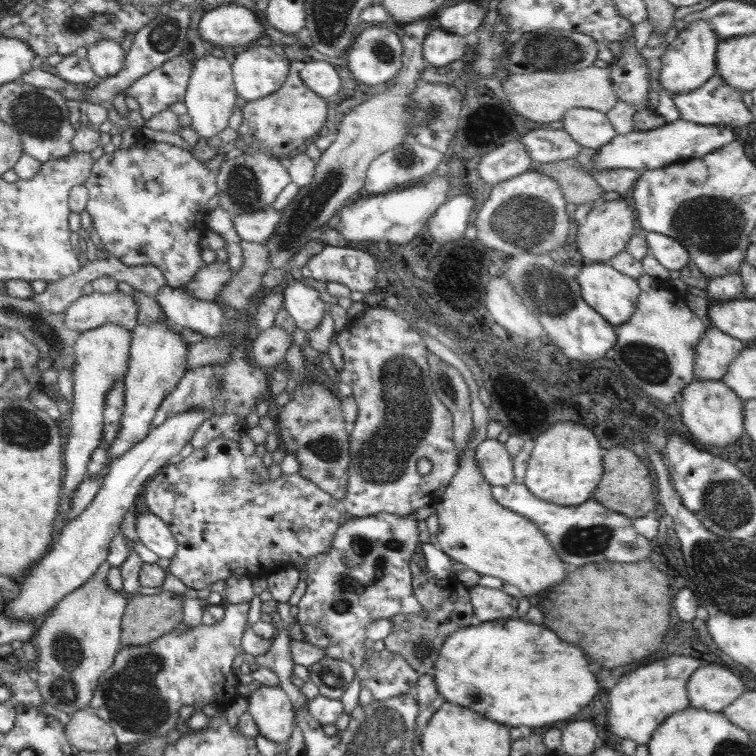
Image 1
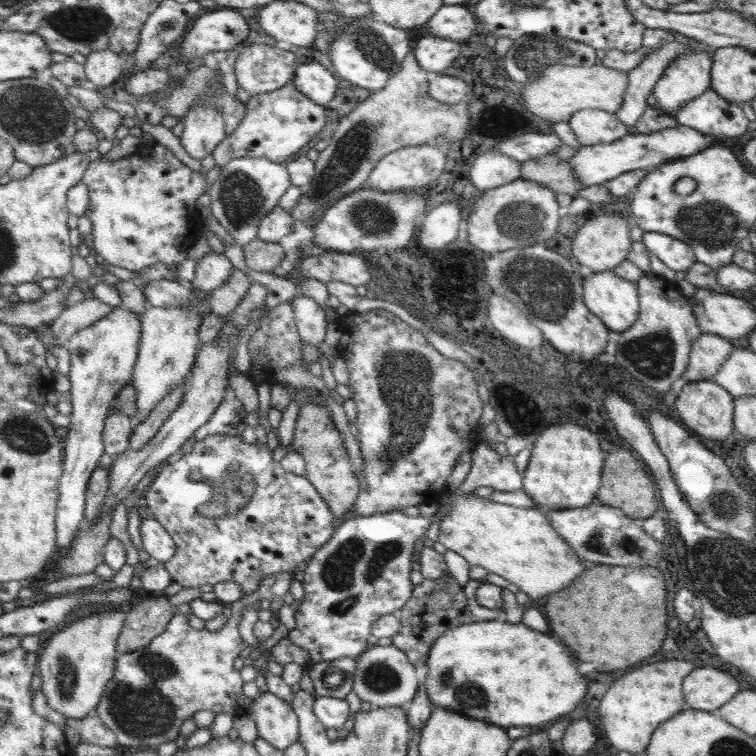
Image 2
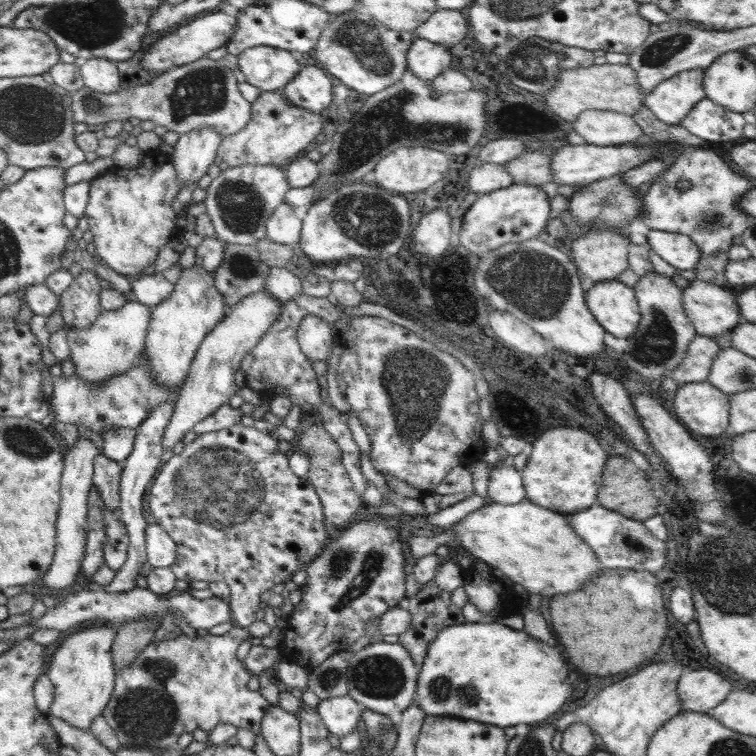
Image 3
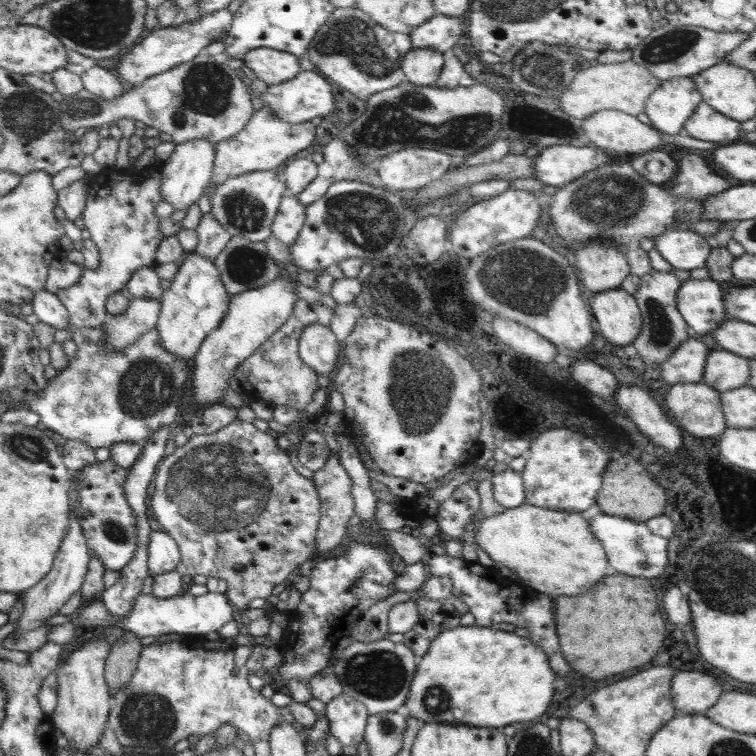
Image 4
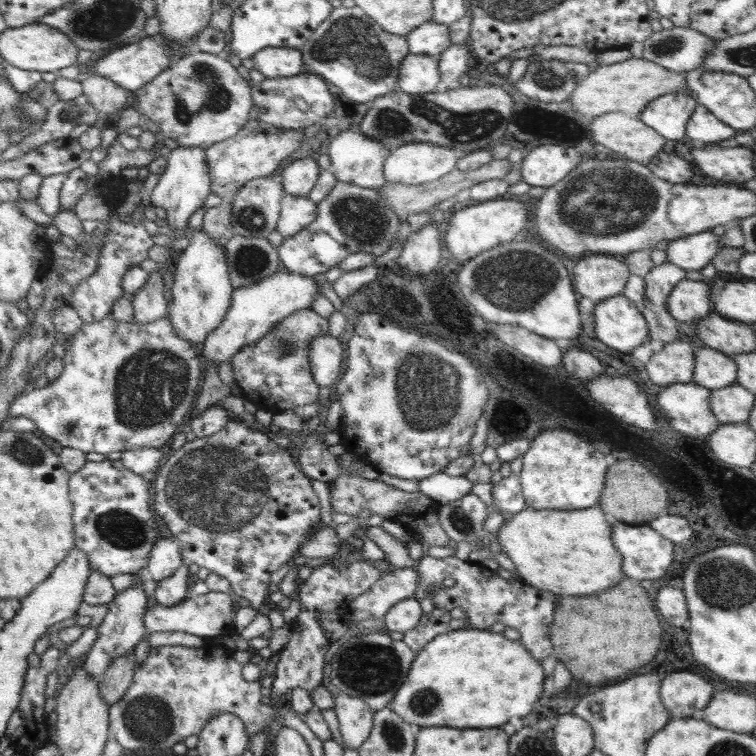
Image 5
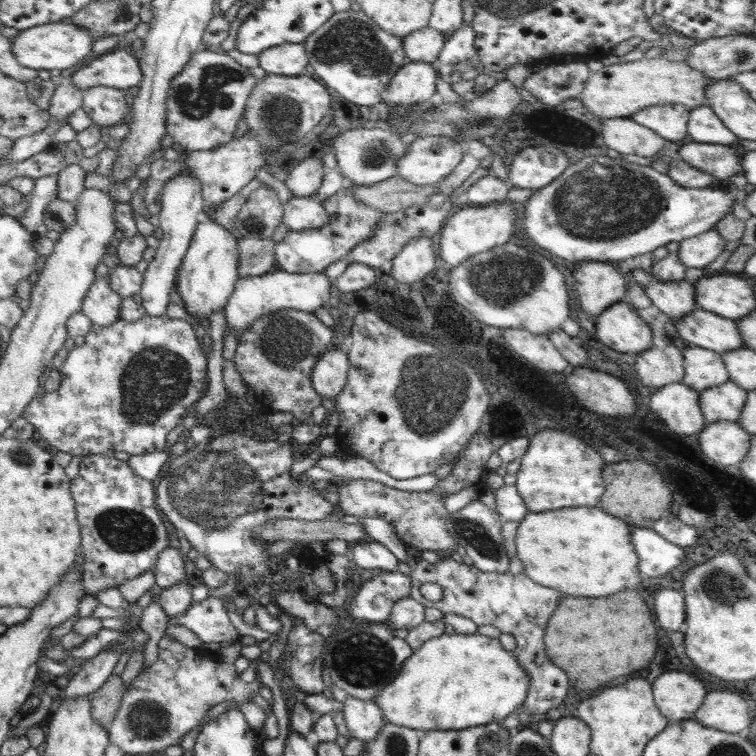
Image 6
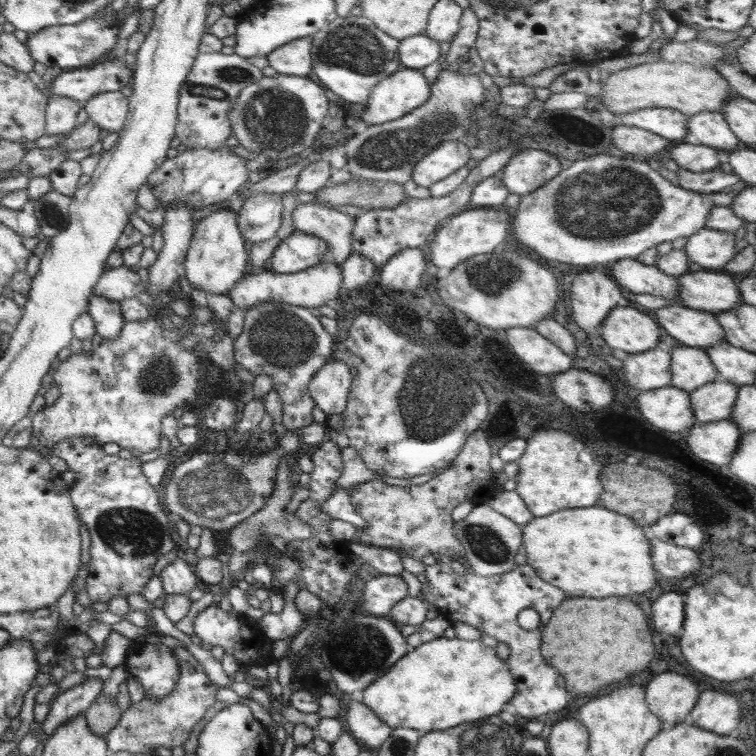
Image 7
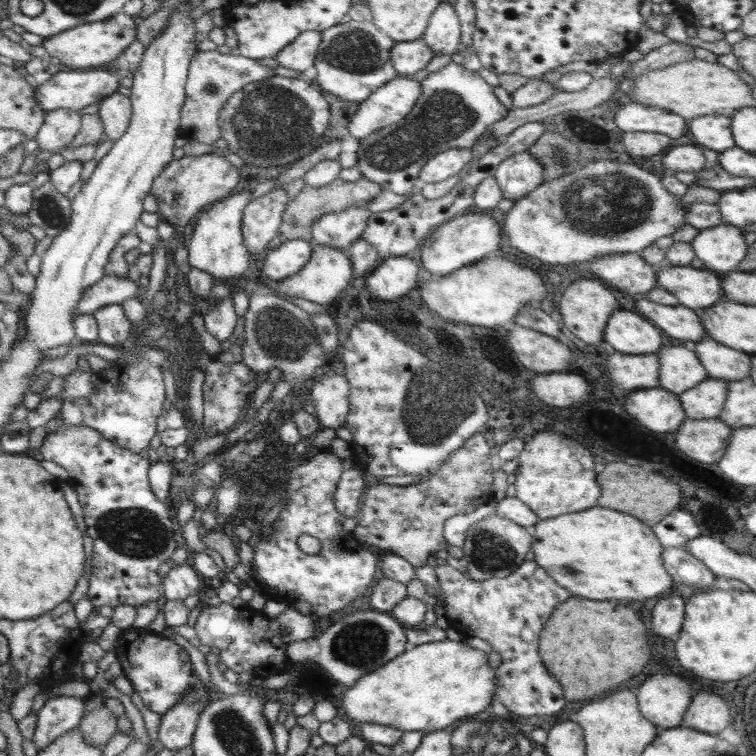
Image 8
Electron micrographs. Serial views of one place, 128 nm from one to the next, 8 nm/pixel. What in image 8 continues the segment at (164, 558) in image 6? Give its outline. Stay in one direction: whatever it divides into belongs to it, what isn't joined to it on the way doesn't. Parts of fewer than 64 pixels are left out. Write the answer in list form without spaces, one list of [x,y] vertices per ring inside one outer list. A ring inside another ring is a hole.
[[[190,563],[174,566],[162,579],[165,597],[183,601],[187,596],[198,594],[198,575]]]

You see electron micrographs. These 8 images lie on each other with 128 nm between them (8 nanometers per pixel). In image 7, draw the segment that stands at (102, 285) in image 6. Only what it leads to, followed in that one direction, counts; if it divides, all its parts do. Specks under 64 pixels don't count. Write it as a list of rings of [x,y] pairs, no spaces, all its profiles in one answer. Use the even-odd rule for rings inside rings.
[[[90,295],[87,312],[93,318],[97,333],[108,340],[115,339],[122,330],[125,318],[119,302],[100,295]]]

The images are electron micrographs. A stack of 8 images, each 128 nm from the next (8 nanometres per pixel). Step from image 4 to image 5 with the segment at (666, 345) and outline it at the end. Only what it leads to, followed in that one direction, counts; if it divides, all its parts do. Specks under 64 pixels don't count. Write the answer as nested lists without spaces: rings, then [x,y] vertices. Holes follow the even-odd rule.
[[[665,261],[654,265],[652,270],[643,277],[645,280],[645,302],[639,309],[644,315],[649,330],[649,341],[660,340],[665,345],[678,338],[677,320],[666,308],[670,291],[686,278],[686,270],[678,268],[675,264]]]

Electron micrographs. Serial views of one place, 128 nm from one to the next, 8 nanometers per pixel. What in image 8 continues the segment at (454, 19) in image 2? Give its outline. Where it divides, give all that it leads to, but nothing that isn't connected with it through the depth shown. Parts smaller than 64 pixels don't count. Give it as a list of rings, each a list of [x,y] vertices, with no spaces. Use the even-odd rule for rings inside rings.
[[[424,39],[395,42],[390,51],[390,62],[399,75],[413,77],[433,59],[433,50]]]

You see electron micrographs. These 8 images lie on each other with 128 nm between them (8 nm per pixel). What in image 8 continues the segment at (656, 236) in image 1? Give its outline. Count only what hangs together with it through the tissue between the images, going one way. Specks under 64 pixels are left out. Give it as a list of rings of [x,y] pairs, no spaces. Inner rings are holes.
[[[728,223],[699,231],[691,241],[695,257],[713,272],[734,271],[746,256],[748,245],[742,229]]]

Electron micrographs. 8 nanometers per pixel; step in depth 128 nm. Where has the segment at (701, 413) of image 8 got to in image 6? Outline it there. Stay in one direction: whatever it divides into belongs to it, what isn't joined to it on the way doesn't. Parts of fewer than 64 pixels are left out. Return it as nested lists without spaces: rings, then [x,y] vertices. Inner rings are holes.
[[[732,381],[700,391],[698,402],[705,423],[737,422],[746,397],[747,391]]]

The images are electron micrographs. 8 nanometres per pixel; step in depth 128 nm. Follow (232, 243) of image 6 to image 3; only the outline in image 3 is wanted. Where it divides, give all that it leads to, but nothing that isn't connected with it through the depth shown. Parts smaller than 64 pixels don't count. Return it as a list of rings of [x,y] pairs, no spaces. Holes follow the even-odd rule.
[[[195,264],[184,269],[169,297],[152,308],[145,354],[149,358],[149,369],[159,384],[178,388],[190,370],[196,351],[204,337],[225,316],[223,296],[214,284],[214,277],[204,266]]]

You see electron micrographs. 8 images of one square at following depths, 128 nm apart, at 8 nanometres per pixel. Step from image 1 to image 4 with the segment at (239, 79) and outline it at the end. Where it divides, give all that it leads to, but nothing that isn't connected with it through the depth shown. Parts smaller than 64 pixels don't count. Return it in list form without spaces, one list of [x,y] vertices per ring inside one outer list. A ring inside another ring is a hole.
[[[273,48],[249,50],[243,61],[258,79],[268,85],[287,82],[300,72],[296,55]]]

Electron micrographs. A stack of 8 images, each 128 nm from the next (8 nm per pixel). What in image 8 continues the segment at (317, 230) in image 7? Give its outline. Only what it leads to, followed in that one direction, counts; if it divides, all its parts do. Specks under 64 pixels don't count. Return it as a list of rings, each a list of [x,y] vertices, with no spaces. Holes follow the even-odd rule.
[[[354,206],[324,214],[311,224],[311,241],[348,250],[351,244],[361,238],[370,216],[372,213],[367,206]]]

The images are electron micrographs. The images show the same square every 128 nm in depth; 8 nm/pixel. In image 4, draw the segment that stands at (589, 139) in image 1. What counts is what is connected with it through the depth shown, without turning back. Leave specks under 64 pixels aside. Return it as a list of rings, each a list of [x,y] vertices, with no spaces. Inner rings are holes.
[[[599,110],[584,119],[585,135],[596,147],[621,156],[636,156],[662,144],[660,133],[620,110]]]

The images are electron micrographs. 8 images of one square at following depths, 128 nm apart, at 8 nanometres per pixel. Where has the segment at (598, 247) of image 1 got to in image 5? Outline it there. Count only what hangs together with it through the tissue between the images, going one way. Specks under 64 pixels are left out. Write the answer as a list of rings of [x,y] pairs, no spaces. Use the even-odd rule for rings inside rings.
[[[591,253],[578,260],[574,266],[573,289],[583,297],[592,300],[593,304],[616,295],[622,295],[622,289],[627,283],[629,270],[625,263],[618,261],[614,254]]]

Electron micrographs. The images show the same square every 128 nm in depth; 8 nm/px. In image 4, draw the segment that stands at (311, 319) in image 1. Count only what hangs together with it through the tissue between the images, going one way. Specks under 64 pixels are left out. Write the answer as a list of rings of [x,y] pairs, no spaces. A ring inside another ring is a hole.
[[[309,324],[302,331],[299,338],[299,357],[313,368],[318,376],[332,376],[338,364],[338,353],[340,350],[339,340],[329,327],[321,324]]]

